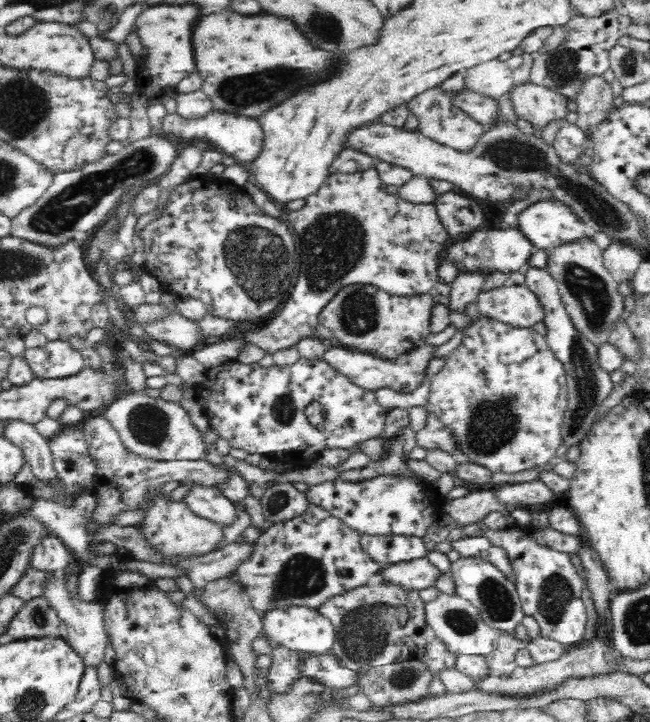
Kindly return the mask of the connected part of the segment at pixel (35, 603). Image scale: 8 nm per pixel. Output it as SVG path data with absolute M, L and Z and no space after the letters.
M44 598L26 601L21 610L10 618L3 640L26 641L55 635L60 620Z

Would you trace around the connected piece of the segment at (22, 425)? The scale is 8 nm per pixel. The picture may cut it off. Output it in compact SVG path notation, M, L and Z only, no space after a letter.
M20 419L2 420L2 437L23 450L26 462L32 466L33 476L44 481L54 481L56 472L52 465L52 454L48 441L42 437L40 426Z

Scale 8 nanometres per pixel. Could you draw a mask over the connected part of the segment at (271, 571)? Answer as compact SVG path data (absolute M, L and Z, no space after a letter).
M318 497L301 516L274 526L256 528L252 537L252 554L228 572L226 577L236 581L245 590L258 616L270 610L288 610L290 606L306 606L317 610L326 600L376 580L383 564L374 562L361 547L362 535L343 524L341 518L332 513L327 506L327 498Z

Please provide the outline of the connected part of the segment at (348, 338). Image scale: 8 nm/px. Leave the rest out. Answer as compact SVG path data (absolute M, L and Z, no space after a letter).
M350 284L342 286L322 308L318 322L332 343L394 360L432 339L431 316L436 303L431 294L398 296L371 284Z

